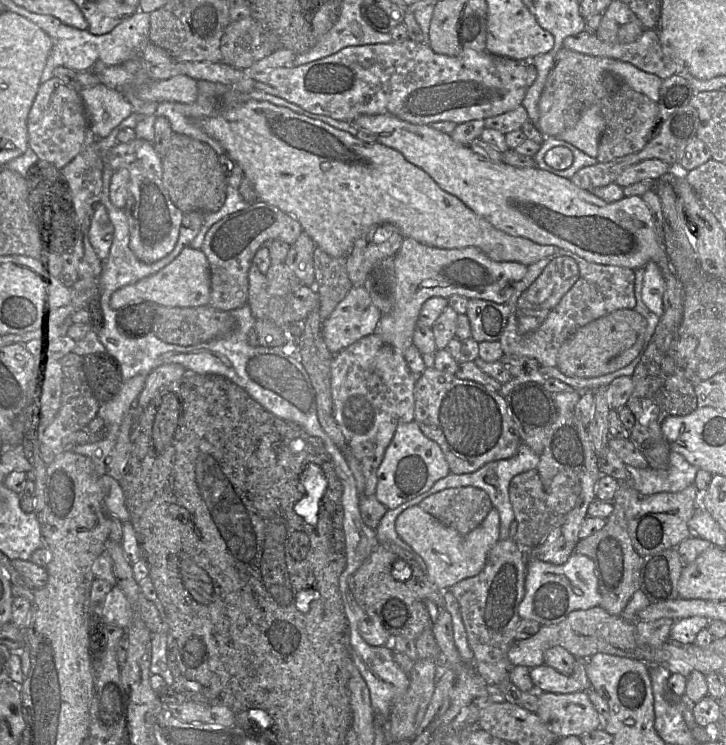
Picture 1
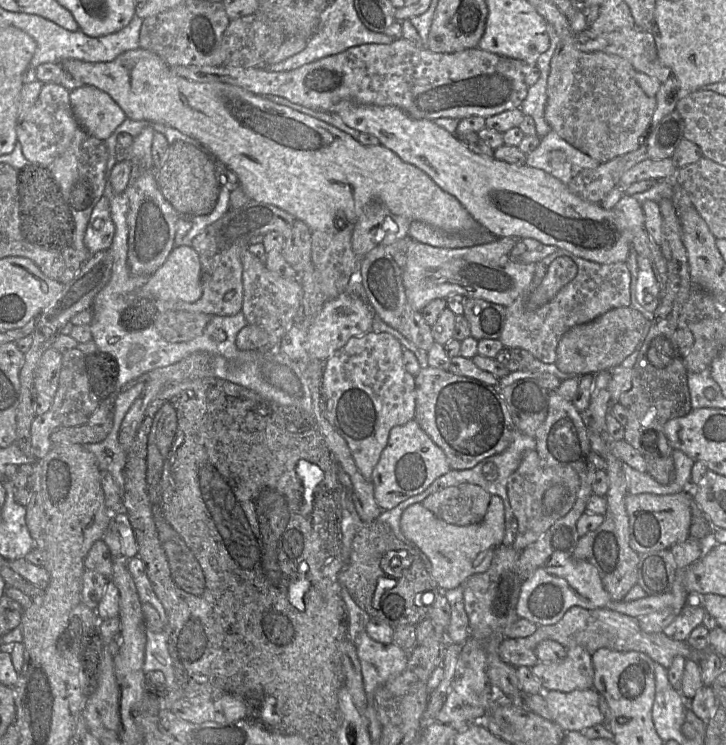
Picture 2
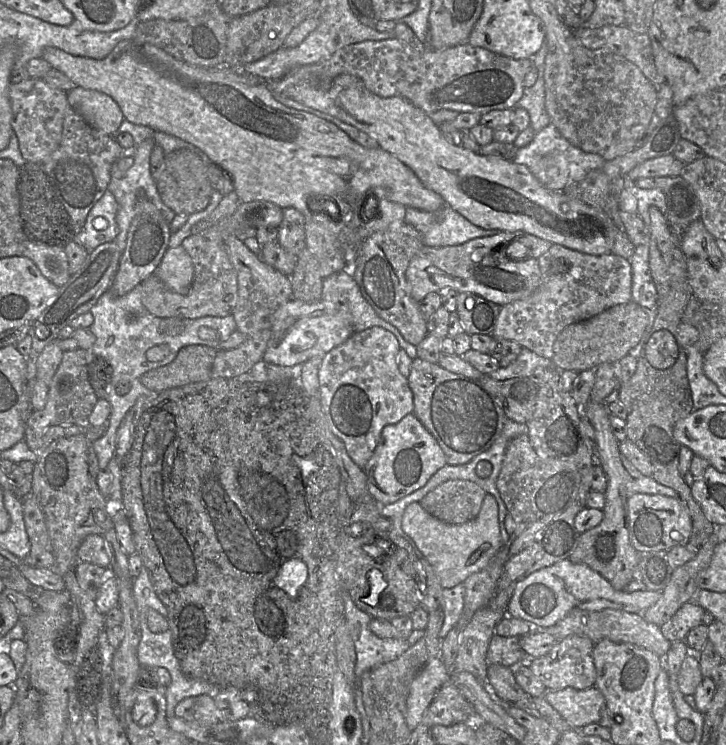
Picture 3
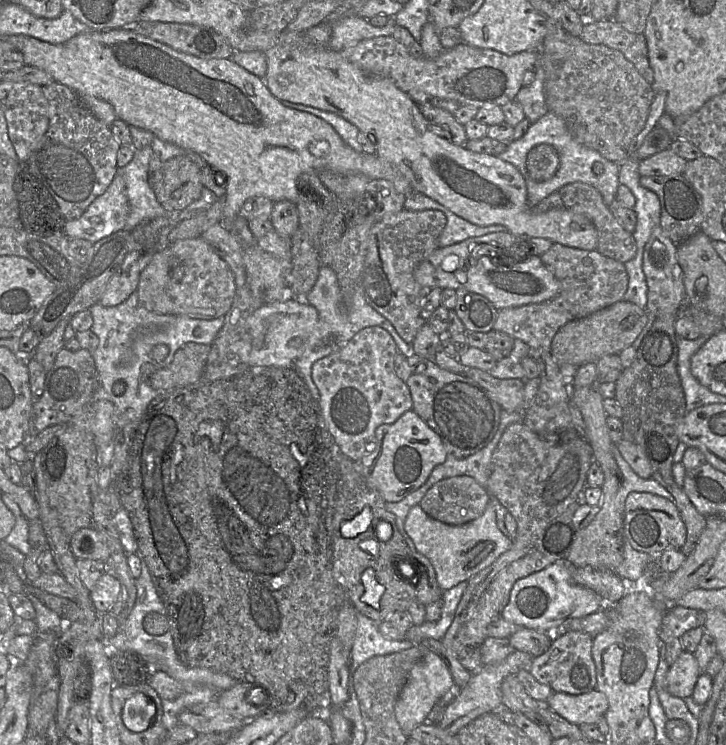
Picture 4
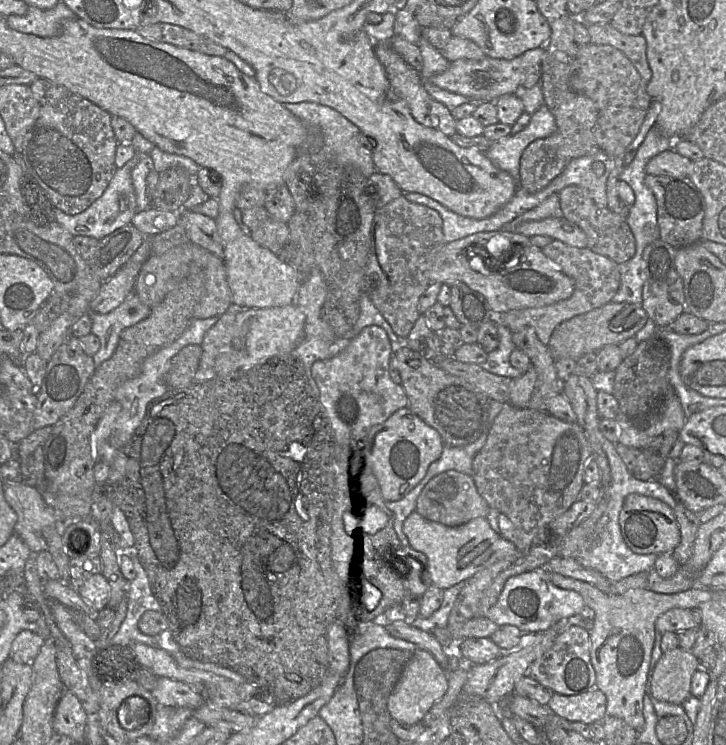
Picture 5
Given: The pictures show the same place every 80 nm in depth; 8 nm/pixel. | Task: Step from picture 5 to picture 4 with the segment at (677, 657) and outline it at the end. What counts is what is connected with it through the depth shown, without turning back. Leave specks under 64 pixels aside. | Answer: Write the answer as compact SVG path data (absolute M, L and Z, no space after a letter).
M684 650L669 666L666 674L666 690L682 699L690 697L702 672L694 653Z

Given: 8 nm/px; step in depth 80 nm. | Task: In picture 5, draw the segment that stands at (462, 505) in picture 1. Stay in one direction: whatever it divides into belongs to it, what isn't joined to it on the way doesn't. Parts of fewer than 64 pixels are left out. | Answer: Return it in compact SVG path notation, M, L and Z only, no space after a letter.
M449 470L434 476L418 496L415 511L425 519L445 526L460 526L479 517L486 517L489 506L479 494L471 475Z

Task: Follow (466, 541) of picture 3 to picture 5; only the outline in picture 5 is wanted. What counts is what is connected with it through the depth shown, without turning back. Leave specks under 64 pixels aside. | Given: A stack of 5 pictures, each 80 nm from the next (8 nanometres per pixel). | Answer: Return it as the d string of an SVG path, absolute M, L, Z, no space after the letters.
M414 510L405 519L403 531L410 546L426 555L426 569L432 583L443 590L465 582L500 560L519 557L516 546L496 533L486 517L476 518L460 526L445 526L425 519Z

